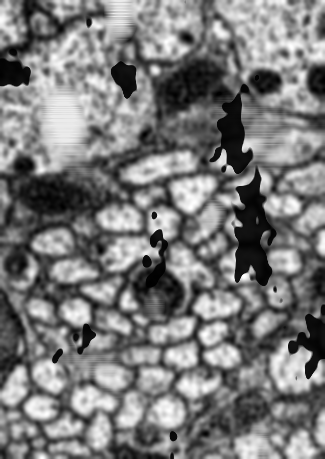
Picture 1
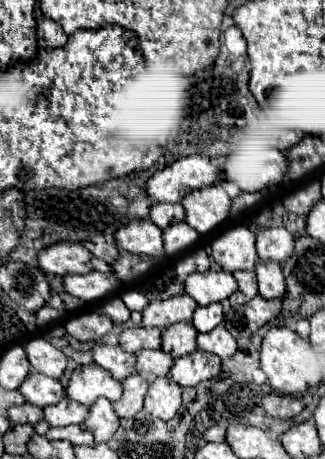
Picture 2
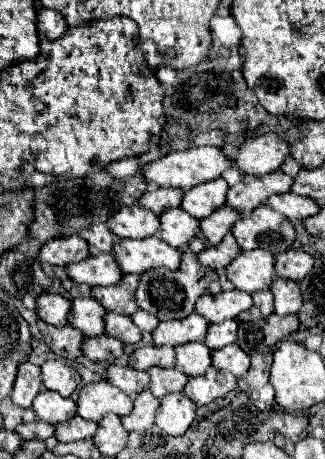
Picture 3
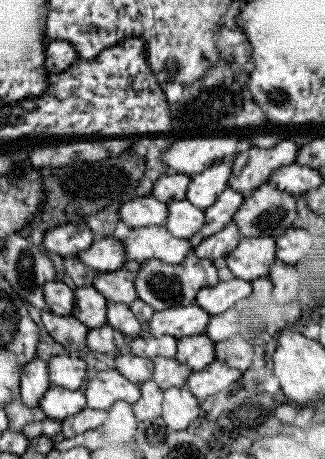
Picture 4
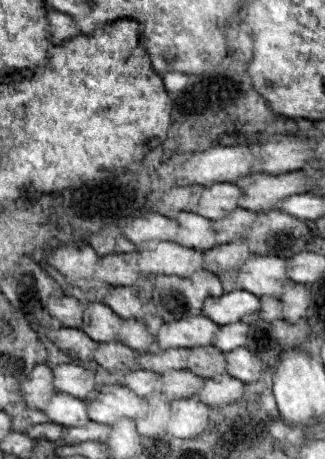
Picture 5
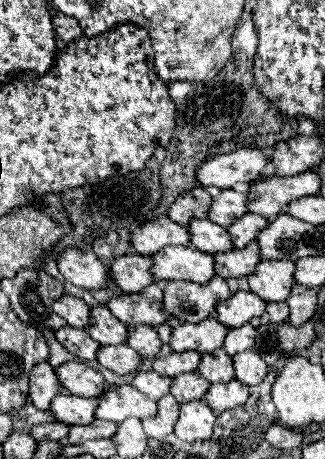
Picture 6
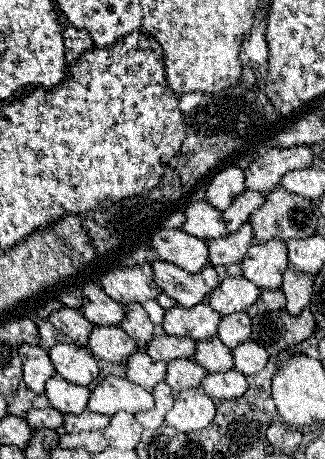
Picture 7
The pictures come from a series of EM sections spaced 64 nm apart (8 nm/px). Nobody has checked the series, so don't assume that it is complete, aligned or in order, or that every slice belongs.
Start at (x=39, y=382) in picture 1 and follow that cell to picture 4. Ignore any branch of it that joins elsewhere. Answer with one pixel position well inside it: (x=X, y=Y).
(x=68, y=371)

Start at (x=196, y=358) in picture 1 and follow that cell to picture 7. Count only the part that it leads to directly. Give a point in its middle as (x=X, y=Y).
(x=212, y=355)

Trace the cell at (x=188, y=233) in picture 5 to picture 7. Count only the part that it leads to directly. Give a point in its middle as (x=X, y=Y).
(x=203, y=222)

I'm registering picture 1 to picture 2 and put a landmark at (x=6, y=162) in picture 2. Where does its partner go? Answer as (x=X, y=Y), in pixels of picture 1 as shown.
(x=4, y=156)

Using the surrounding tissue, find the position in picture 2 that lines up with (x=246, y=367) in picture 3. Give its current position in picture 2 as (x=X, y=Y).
(x=236, y=353)

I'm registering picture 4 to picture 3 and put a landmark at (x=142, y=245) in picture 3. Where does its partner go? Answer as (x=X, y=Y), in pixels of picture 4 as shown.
(x=141, y=232)

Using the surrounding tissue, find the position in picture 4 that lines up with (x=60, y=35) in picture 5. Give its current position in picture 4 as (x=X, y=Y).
(x=65, y=65)

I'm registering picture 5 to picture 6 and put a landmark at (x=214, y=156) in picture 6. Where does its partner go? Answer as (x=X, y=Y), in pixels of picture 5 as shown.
(x=216, y=150)

